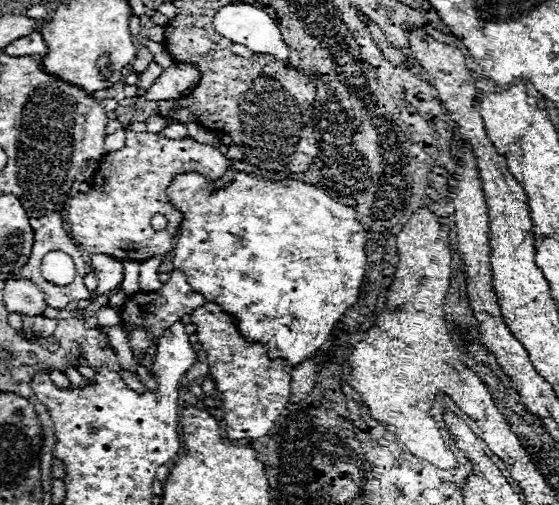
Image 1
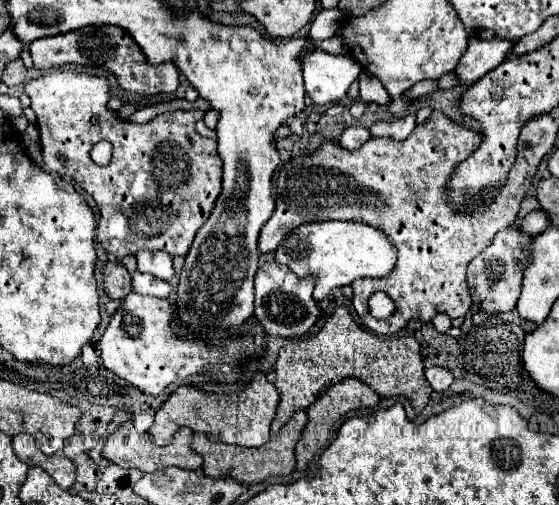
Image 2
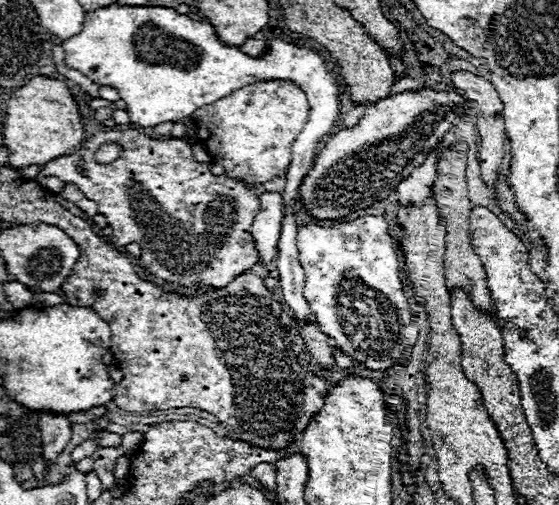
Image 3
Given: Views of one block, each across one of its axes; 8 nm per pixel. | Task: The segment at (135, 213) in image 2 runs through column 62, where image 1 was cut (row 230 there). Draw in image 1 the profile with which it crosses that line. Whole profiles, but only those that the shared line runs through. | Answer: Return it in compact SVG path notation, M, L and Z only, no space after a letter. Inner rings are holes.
M126 130L124 148L102 156L98 172L92 178L92 192L78 192L66 205L66 222L72 238L88 254L108 254L120 260L146 260L158 254L168 254L174 248L174 236L182 220L182 212L174 208L166 190L176 174L198 172L216 182L228 170L228 160L212 146L192 138L172 140L154 132ZM166 152L174 154L166 154ZM154 214L168 218L168 228L154 230L150 220Z

